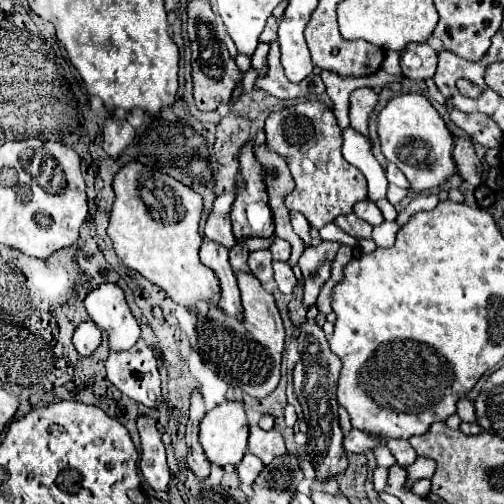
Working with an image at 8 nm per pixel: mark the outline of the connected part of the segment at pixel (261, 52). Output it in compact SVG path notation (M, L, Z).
M259 43L252 59L251 66L258 72L259 77L267 75L267 55L270 49L269 43Z

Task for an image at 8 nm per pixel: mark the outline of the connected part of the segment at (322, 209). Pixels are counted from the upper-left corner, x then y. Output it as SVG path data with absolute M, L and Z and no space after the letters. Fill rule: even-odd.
M300 102L296 106L272 112L266 120L266 146L284 156L296 190L286 198L288 210L302 212L312 228L334 222L340 214L350 214L354 204L368 198L364 174L342 158L342 132L328 106L322 102Z

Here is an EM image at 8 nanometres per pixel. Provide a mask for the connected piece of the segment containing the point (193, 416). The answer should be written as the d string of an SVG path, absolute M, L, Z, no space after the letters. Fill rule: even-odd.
M198 392L192 394L192 400L190 400L190 420L188 422L194 422L194 424L200 424L202 416L204 416L204 402L202 402L202 396Z

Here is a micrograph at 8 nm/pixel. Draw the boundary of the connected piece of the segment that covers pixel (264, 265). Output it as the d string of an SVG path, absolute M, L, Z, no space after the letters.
M268 250L250 252L248 266L250 266L250 272L252 272L260 282L272 280L272 254L268 254Z

